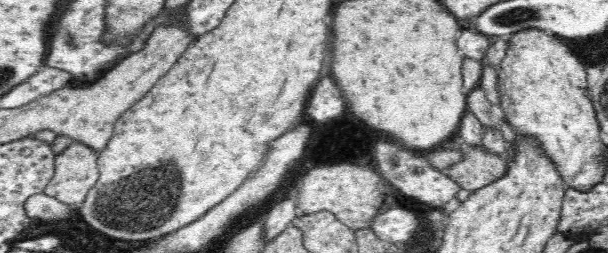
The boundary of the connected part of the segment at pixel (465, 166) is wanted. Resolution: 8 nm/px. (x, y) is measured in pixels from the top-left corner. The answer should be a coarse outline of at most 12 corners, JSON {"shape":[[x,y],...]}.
{"shape":[[461,137],[464,150],[448,176],[471,194],[501,179],[508,163]]}

